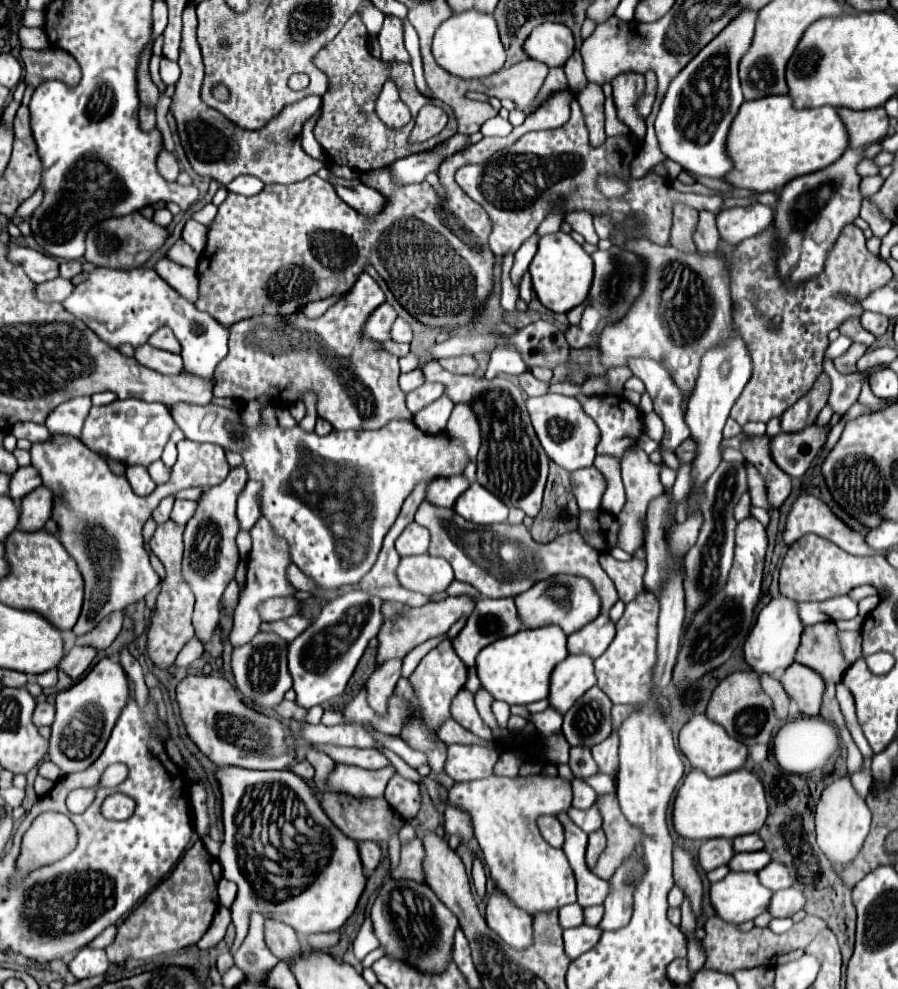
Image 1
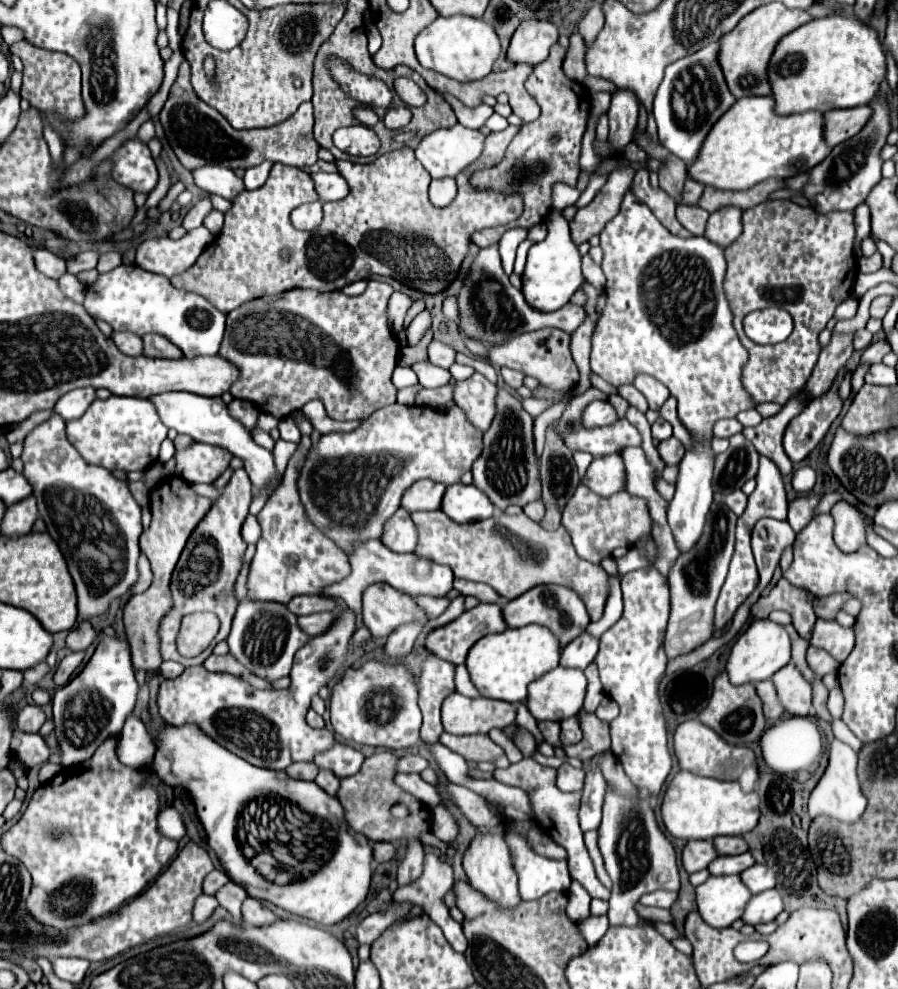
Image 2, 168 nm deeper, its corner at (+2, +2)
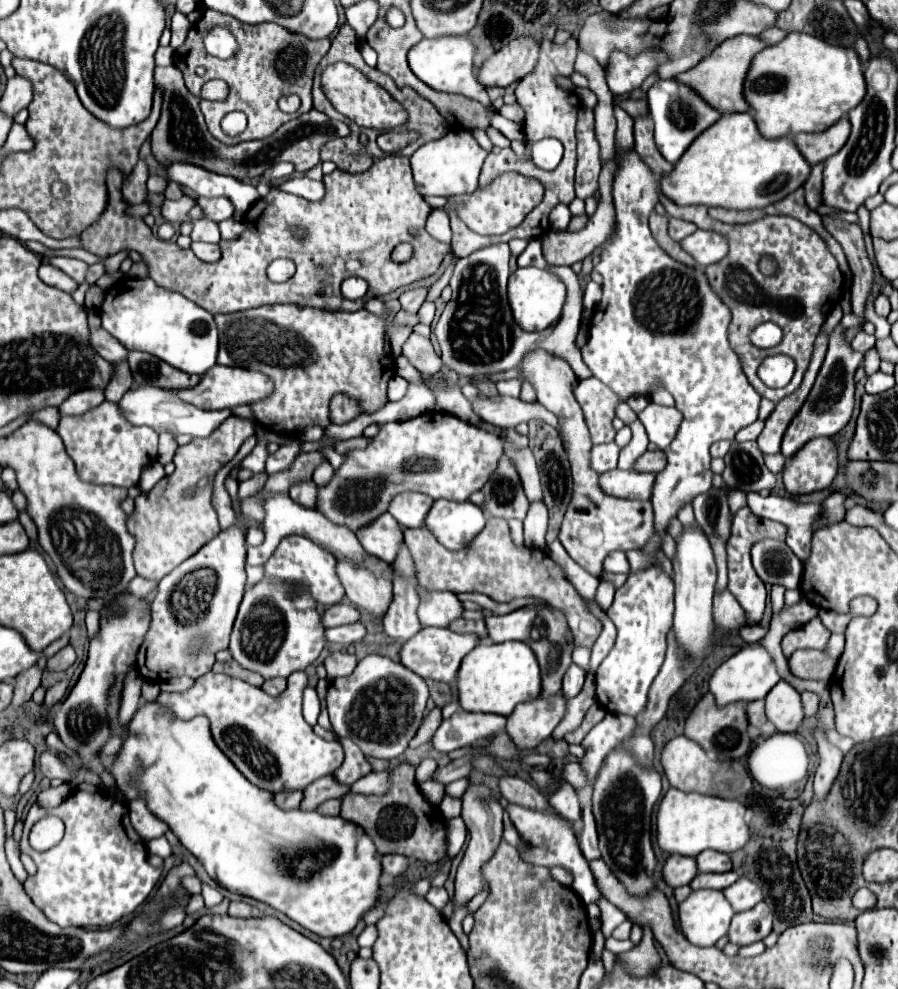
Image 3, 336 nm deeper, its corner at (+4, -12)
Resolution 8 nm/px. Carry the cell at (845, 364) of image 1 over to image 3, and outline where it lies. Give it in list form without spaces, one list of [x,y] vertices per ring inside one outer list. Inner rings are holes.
[[[860,332],[854,340],[852,340],[852,348],[856,350],[856,352],[862,352],[862,354],[866,354],[870,348],[874,348],[874,342],[876,342],[876,338],[874,336],[868,336],[866,332]]]

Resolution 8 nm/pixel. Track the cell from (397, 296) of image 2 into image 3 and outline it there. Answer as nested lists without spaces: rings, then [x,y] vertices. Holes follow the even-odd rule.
[[[416,288],[416,290],[404,292],[404,294],[398,298],[400,304],[402,304],[402,310],[406,310],[406,312],[410,312],[410,314],[416,314],[418,308],[422,306],[426,294],[428,294],[426,288]]]

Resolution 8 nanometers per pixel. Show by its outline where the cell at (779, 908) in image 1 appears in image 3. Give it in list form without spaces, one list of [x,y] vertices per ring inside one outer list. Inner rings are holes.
[[[758,902],[754,908],[734,914],[728,938],[738,946],[764,940],[772,932],[772,920],[774,920],[772,908],[768,908],[768,904],[764,902]]]

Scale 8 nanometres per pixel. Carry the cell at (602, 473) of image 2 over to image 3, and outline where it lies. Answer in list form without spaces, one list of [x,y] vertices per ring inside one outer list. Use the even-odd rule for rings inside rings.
[[[610,470],[600,474],[600,488],[608,496],[616,498],[640,498],[650,500],[654,476],[644,472],[624,472],[624,470]]]

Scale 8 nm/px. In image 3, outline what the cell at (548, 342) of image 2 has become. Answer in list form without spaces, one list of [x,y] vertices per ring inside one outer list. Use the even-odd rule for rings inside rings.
[[[546,350],[540,352],[528,352],[524,360],[520,362],[522,380],[530,382],[536,390],[538,402],[554,412],[560,420],[560,430],[566,442],[566,452],[572,464],[572,478],[574,478],[574,494],[570,500],[570,506],[566,510],[558,540],[570,554],[570,558],[582,566],[592,576],[600,576],[604,572],[602,562],[610,552],[628,552],[634,548],[644,548],[648,540],[654,536],[654,512],[650,500],[624,500],[624,498],[612,498],[606,496],[598,486],[598,474],[590,468],[590,434],[584,424],[584,416],[580,410],[580,404],[574,398],[574,386],[578,384],[578,378],[570,364],[554,356]]]

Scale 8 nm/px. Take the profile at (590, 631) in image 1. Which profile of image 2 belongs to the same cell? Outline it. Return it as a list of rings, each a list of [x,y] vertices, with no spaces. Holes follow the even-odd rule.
[[[580,634],[576,640],[572,640],[564,650],[560,658],[560,666],[564,668],[580,668],[584,670],[598,652],[598,640],[590,634]]]

